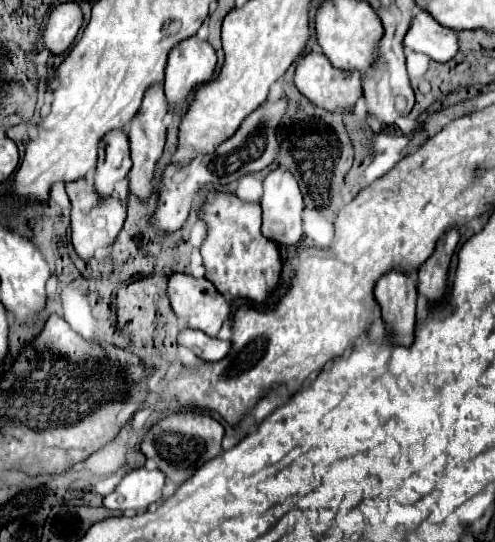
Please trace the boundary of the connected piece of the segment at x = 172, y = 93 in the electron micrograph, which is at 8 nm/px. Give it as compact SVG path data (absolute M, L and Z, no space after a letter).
M192 37L192 39L186 39L186 41L178 43L170 51L168 65L166 65L166 81L164 81L164 91L166 91L170 113L176 111L182 105L188 105L196 87L202 87L204 83L212 81L214 71L216 71L216 53L210 47L210 43L198 41L198 37Z

